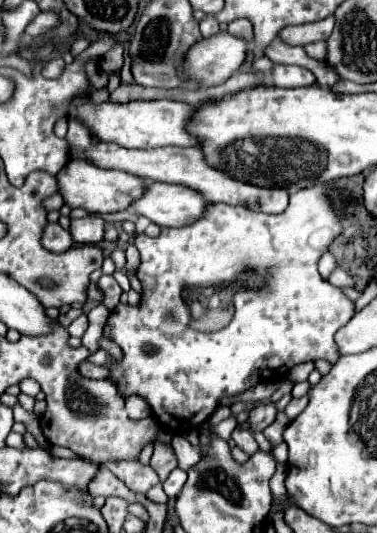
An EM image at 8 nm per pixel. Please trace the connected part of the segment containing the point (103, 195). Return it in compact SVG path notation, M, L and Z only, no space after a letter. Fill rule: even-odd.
M70 159L56 175L58 181L58 193L62 195L64 203L70 209L86 209L88 213L114 213L114 211L122 211L128 209L130 203L140 197L140 193L144 191L144 179L134 177L130 173L124 171L108 171L108 169L100 169L94 167L86 161L80 159Z

